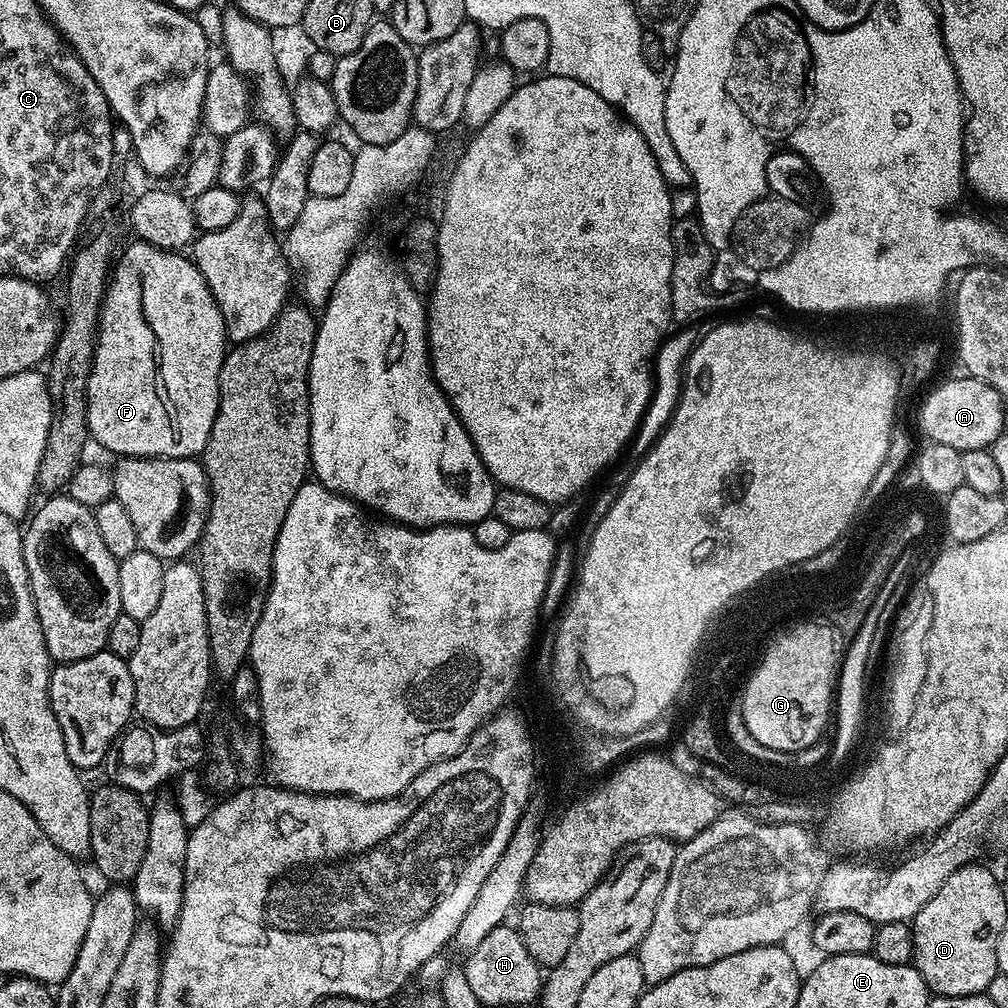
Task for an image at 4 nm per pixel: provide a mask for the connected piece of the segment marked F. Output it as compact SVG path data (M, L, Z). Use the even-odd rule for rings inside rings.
M135 242L124 253L119 253L118 259L115 261L114 267L110 272L108 287L104 294L104 306L100 309L100 326L96 338L96 353L92 359L92 369L90 370L90 382L88 383L88 430L93 441L97 440L102 447L108 452L117 452L120 458L196 458L201 455L206 446L206 442L210 438L210 430L214 426L214 418L218 414L218 402L220 401L220 391L218 390L218 378L222 370L222 362L226 355L226 349L229 347L230 341L228 332L224 329L224 319L222 318L222 310L218 310L218 302L214 298L214 294L210 290L210 286L206 282L206 278L202 278L202 274L198 270L198 266L191 259L188 260L176 250L165 250L163 248L155 248L153 244L145 244L143 242Z

